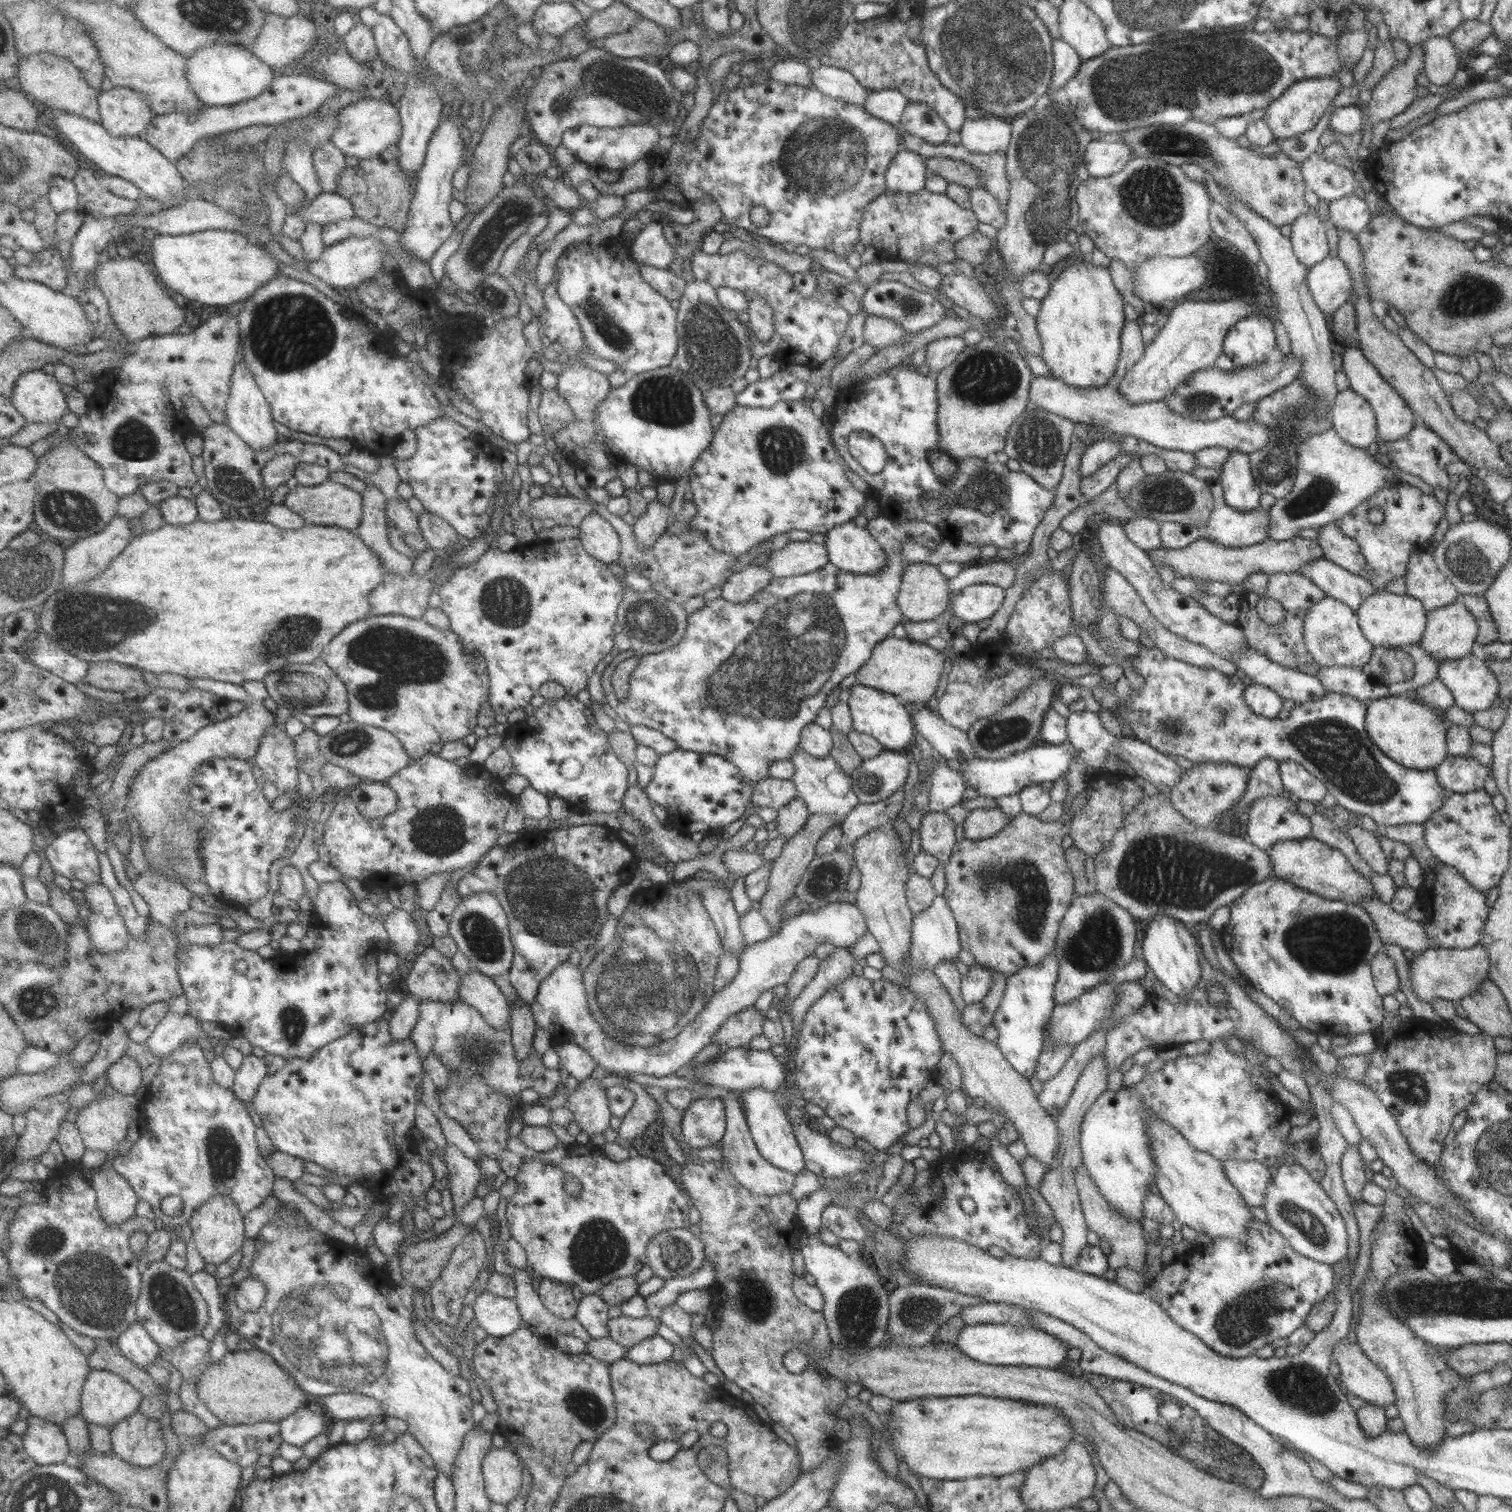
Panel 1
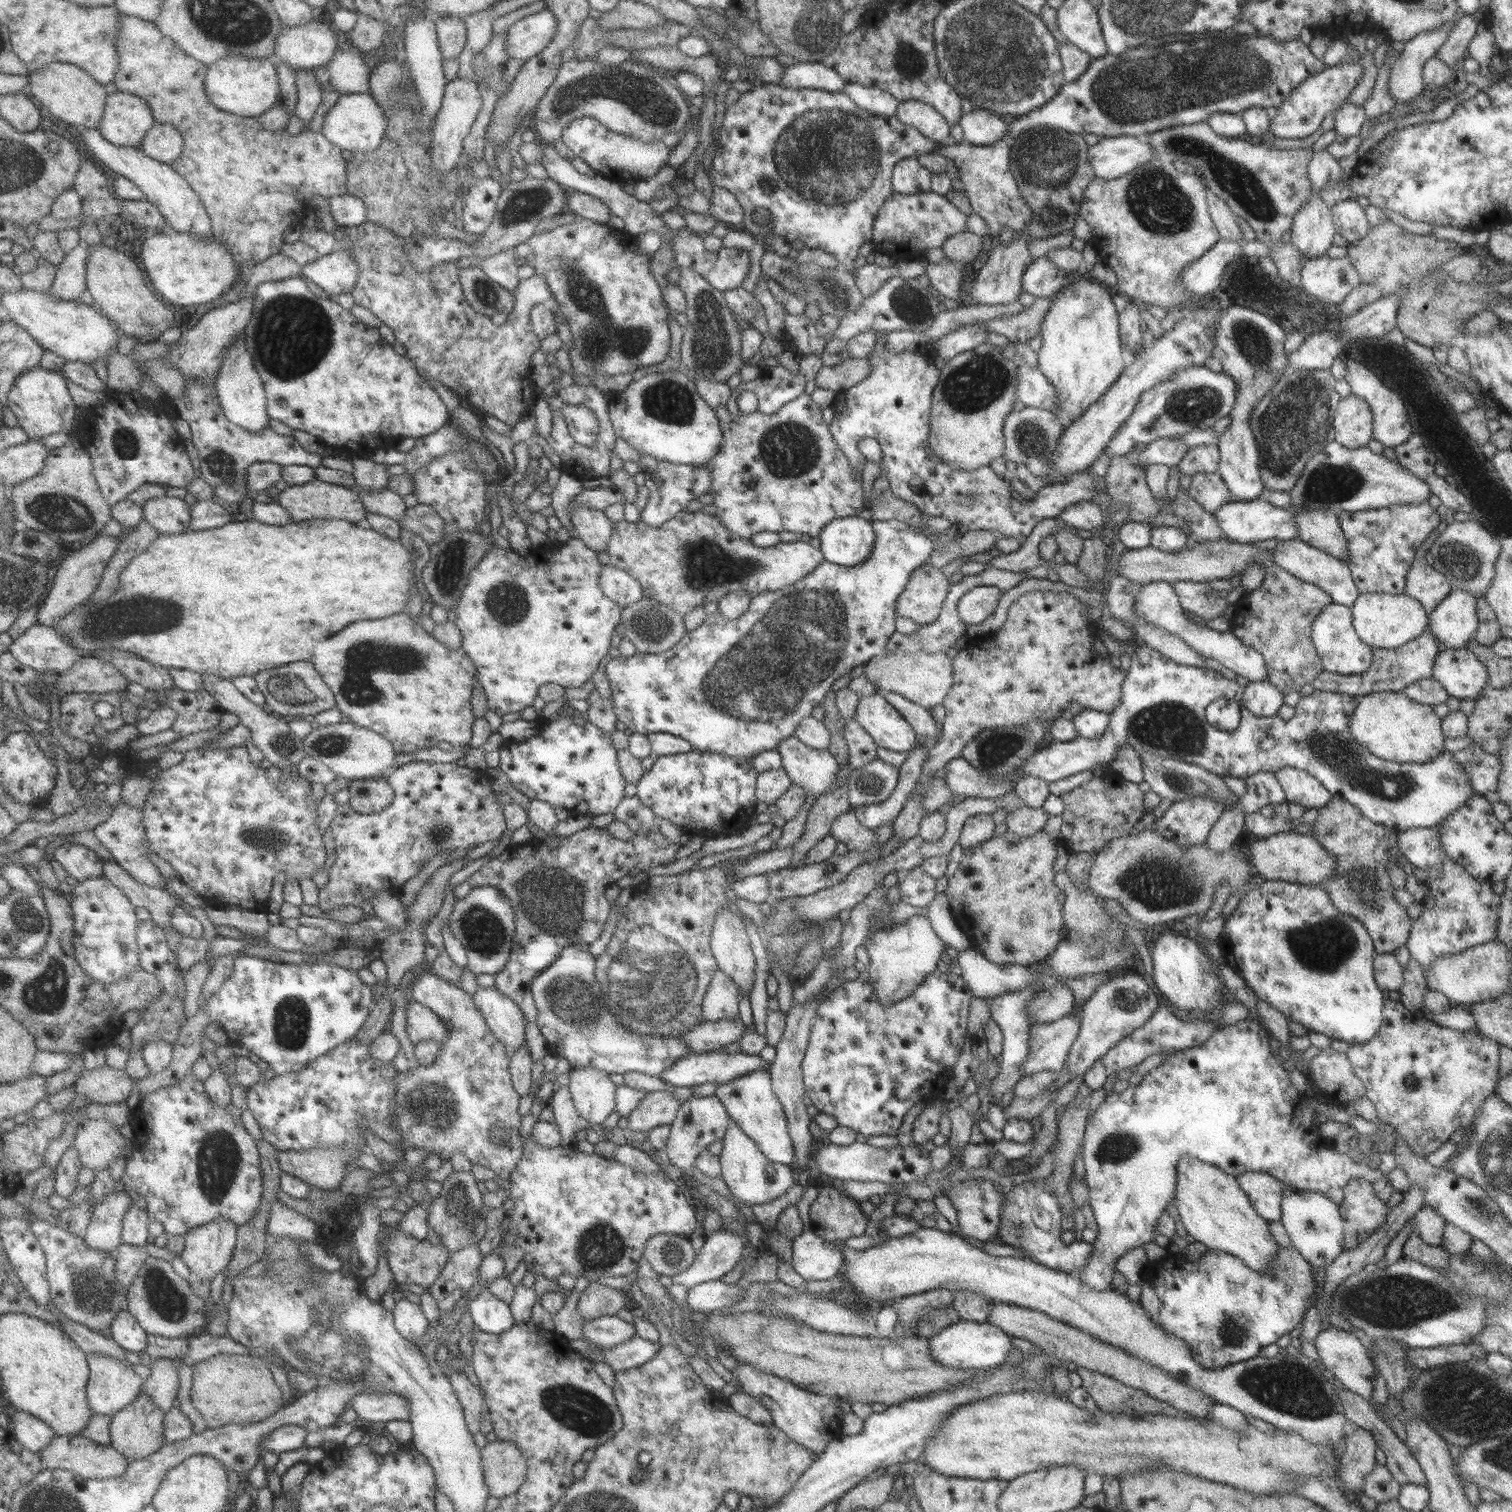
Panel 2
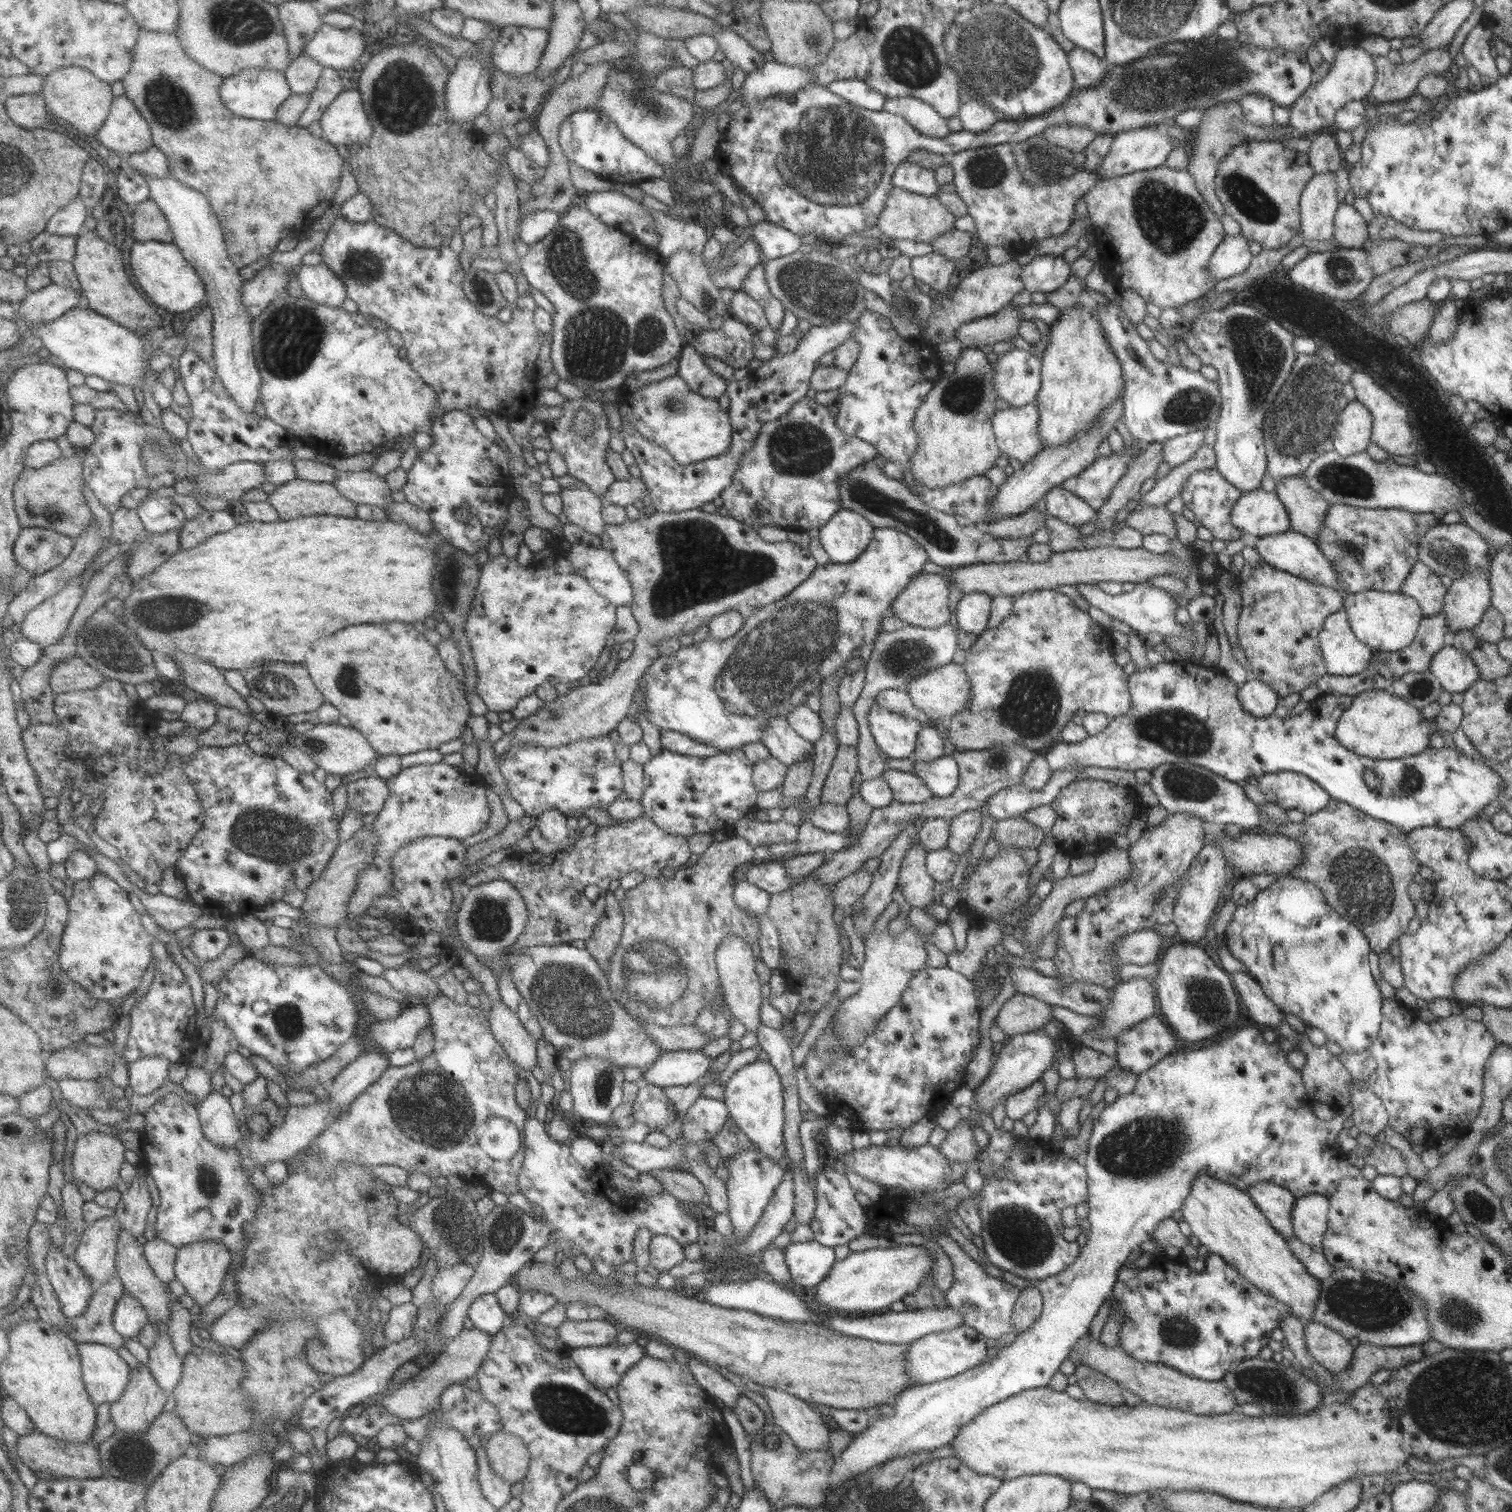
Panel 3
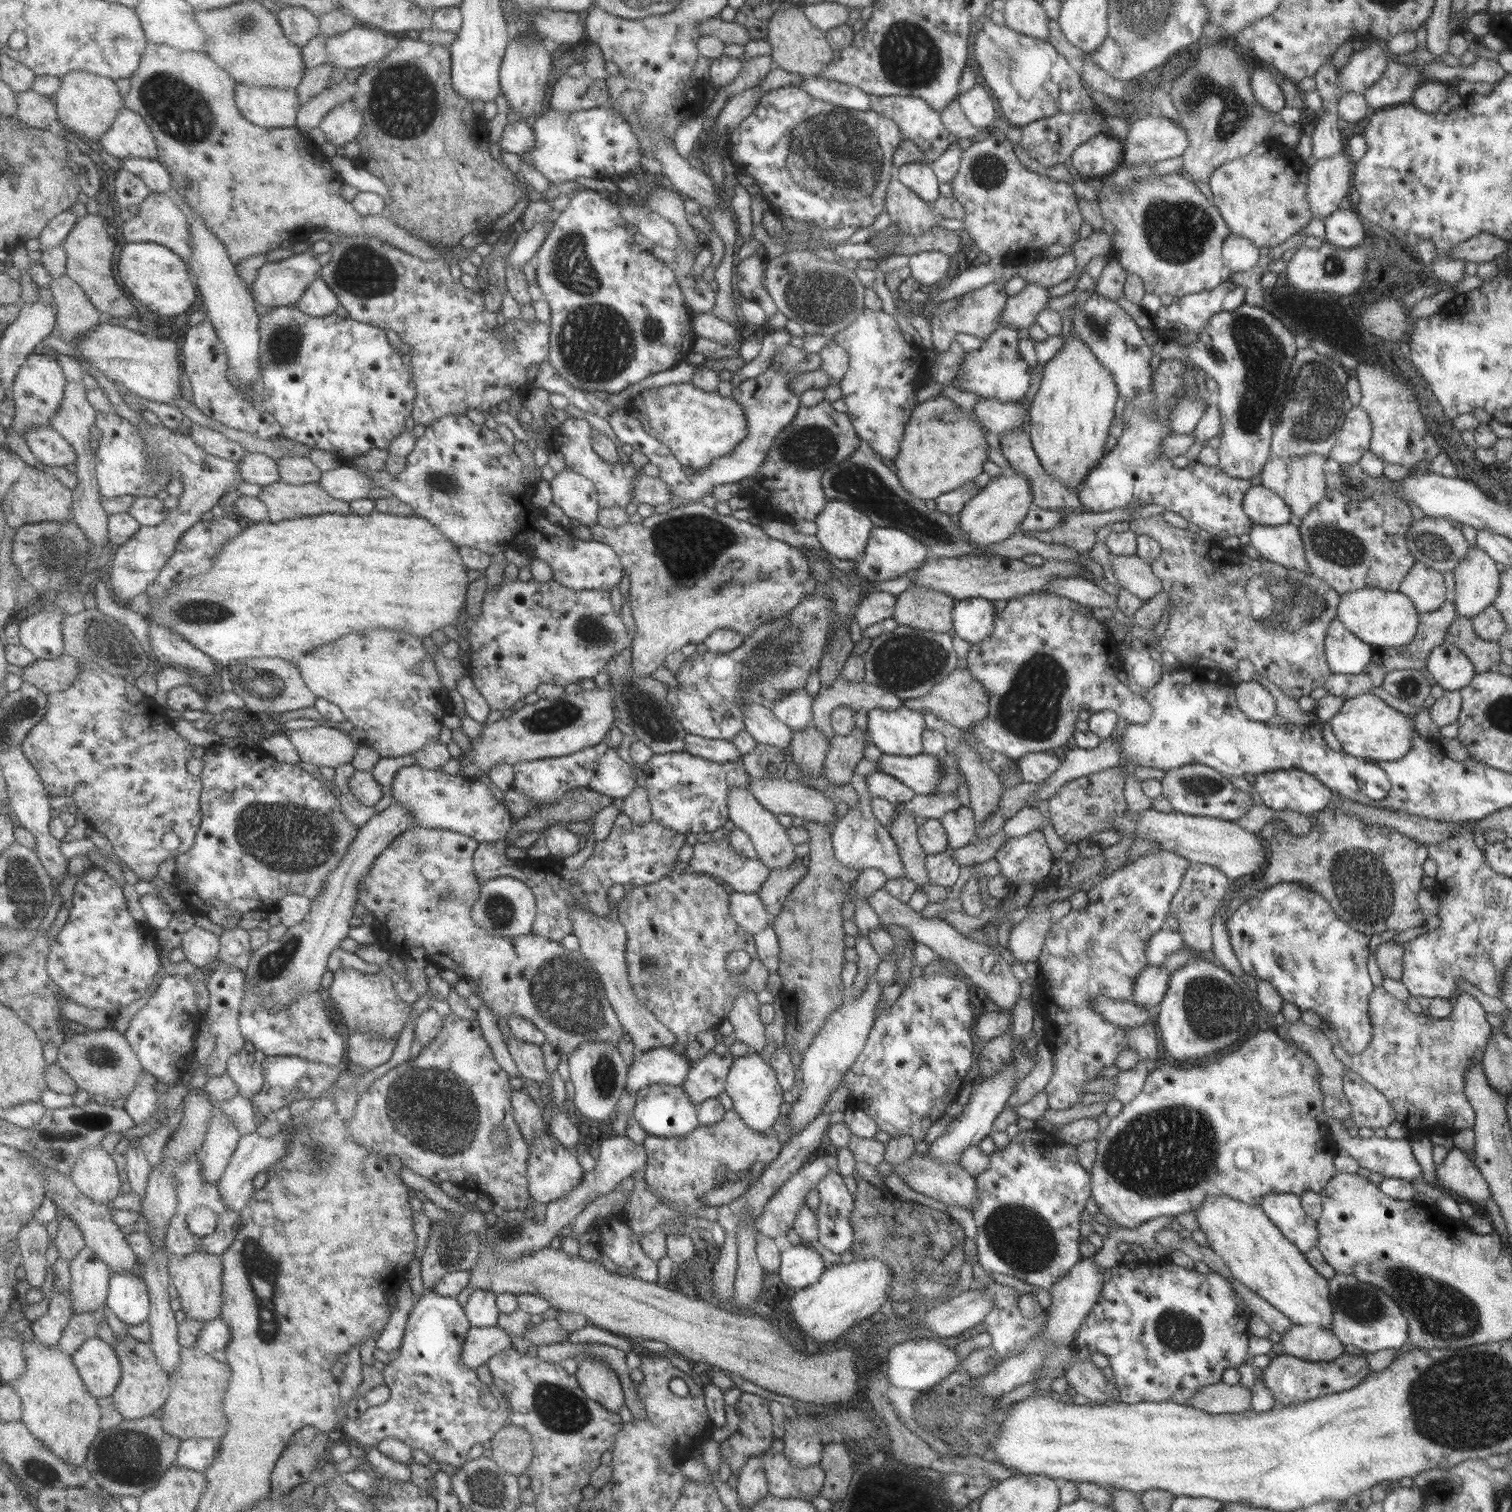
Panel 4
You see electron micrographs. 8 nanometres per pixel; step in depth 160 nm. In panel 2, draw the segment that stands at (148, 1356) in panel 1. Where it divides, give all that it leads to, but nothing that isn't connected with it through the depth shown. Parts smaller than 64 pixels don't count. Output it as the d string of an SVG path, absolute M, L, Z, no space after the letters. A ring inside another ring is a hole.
M123 1310L111 1326L114 1339L126 1350L145 1352L148 1345L148 1331L141 1326L130 1311Z

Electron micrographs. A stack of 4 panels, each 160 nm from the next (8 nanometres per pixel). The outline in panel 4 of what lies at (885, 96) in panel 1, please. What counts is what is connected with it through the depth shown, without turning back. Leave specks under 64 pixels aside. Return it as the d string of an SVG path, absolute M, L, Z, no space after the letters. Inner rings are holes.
M805 77L799 88L811 98L828 102L833 106L849 110L869 110L870 95L855 86L823 78Z

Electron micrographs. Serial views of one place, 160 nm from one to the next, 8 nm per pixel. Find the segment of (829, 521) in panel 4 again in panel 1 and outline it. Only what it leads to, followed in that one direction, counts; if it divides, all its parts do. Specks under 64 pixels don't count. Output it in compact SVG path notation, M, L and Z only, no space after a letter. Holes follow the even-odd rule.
M853 520L832 526L824 532L824 547L828 563L839 570L855 574L873 574L887 566L887 556L866 528L856 526Z

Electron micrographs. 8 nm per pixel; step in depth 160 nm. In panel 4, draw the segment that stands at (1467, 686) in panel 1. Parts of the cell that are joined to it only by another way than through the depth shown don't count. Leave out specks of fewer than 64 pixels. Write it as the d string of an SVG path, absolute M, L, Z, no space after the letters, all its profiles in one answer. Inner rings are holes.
M1447 641L1431 649L1426 658L1425 668L1431 674L1431 678L1446 691L1467 686L1476 673L1467 656Z

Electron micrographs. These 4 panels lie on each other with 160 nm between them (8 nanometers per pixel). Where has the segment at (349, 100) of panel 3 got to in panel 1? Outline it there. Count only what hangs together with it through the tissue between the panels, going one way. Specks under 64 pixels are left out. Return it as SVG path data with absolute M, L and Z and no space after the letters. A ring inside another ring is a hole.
M359 96L338 113L338 127L333 131L330 140L345 154L360 160L373 158L384 150L393 148L403 134L403 123L398 103L385 98Z

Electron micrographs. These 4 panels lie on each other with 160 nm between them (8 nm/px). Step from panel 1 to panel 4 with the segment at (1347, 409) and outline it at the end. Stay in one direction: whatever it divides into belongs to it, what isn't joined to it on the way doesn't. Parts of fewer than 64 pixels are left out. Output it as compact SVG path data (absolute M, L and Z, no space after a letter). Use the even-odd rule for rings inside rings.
M1359 405L1351 406L1339 432L1333 438L1328 457L1339 464L1355 464L1370 445L1371 422Z

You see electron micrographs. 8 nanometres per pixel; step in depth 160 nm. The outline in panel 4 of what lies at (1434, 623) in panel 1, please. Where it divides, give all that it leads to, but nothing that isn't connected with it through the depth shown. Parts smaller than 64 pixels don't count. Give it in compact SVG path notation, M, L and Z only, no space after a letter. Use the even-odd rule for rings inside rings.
M1469 546L1466 551L1465 558L1453 570L1454 598L1452 601L1458 616L1471 618L1493 604L1498 593L1501 568L1477 546Z

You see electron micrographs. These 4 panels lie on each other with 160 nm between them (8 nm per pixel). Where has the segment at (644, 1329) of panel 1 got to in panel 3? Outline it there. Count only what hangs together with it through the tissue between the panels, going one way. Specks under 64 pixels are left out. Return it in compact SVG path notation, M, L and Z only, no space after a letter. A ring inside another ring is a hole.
M565 1319L555 1327L557 1338L572 1348L601 1347L615 1341L621 1328L607 1320L574 1322Z

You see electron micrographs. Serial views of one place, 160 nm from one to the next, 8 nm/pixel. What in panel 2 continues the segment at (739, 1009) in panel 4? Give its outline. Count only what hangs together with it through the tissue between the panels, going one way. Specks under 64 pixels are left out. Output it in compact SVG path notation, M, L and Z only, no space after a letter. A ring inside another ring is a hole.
M721 909L710 934L710 951L716 967L736 984L740 996L748 996L753 986L755 961L741 918Z

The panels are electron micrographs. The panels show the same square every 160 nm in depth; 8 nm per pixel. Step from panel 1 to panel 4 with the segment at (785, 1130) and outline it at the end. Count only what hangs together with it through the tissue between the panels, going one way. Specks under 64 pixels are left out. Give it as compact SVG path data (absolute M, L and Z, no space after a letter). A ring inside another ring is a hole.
M747 1053L734 1057L726 1076L724 1091L732 1100L732 1109L750 1129L760 1133L768 1128L778 1127L775 1118L780 1116L779 1104L784 1102L785 1092L777 1082L775 1071L760 1055Z

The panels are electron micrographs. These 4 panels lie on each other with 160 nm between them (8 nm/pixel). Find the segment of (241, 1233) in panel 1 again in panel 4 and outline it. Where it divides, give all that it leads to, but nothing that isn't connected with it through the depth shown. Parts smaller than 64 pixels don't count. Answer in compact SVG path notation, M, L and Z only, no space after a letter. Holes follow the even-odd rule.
M165 1248L169 1256L169 1272L172 1283L178 1290L181 1297L182 1310L187 1314L187 1318L201 1323L211 1323L222 1315L224 1306L223 1276L225 1265L223 1256L207 1253L193 1253L189 1257L175 1257Z

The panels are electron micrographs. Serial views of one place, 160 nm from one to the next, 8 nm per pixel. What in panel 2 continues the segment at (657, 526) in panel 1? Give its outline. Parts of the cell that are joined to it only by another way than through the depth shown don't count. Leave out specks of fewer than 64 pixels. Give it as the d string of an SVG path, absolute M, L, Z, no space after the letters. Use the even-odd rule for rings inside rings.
M647 453L639 455L638 466L644 476L644 485L649 490L647 502L640 513L640 520L649 526L661 526L685 508L689 500L709 493L712 478L703 465L673 464L657 460Z

